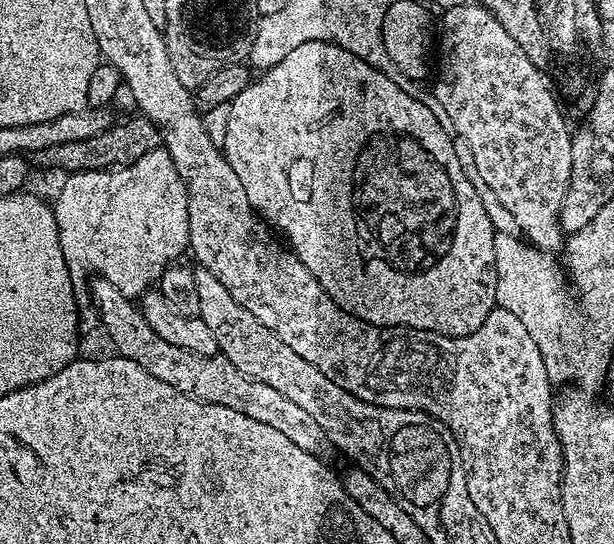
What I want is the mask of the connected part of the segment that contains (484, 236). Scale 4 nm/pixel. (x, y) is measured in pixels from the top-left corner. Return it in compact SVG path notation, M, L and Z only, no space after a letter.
M321 40L306 42L290 50L290 54L286 54L278 66L267 69L261 75L264 76L261 80L260 77L253 79L252 84L246 86L246 90L242 90L242 94L238 94L238 98L232 101L232 117L229 115L226 120L222 151L228 157L234 174L242 178L253 209L273 229L281 228L284 231L283 239L297 258L316 275L325 290L338 301L340 307L379 328L417 328L443 336L468 336L478 330L478 326L482 326L493 308L497 307L494 258L497 230L488 216L485 197L480 197L481 189L476 189L472 185L473 177L464 173L464 164L452 145L453 137L442 123L441 117L435 111L432 113L422 101L415 100L406 89L399 88L388 74L373 64L367 64L340 44Z

